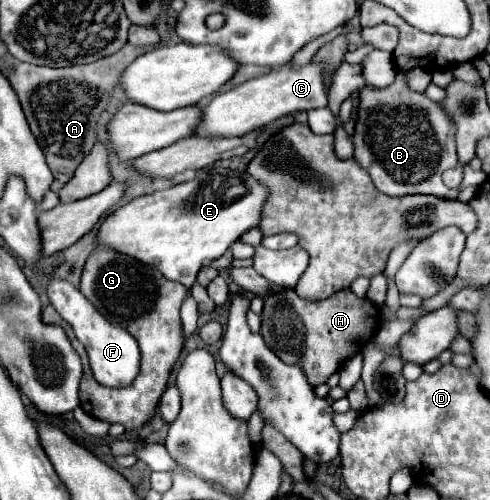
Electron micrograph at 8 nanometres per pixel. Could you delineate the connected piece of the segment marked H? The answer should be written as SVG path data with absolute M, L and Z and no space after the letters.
M286 288L276 292L264 302L264 312L262 312L262 330L260 334L264 336L264 342L268 348L284 362L284 364L300 364L304 370L308 384L318 386L324 384L326 378L334 372L338 372L338 364L344 360L356 356L362 352L362 348L376 336L376 330L380 328L380 308L370 302L368 298L356 296L352 290L340 290L332 294L326 300L306 300L296 294L296 290Z

